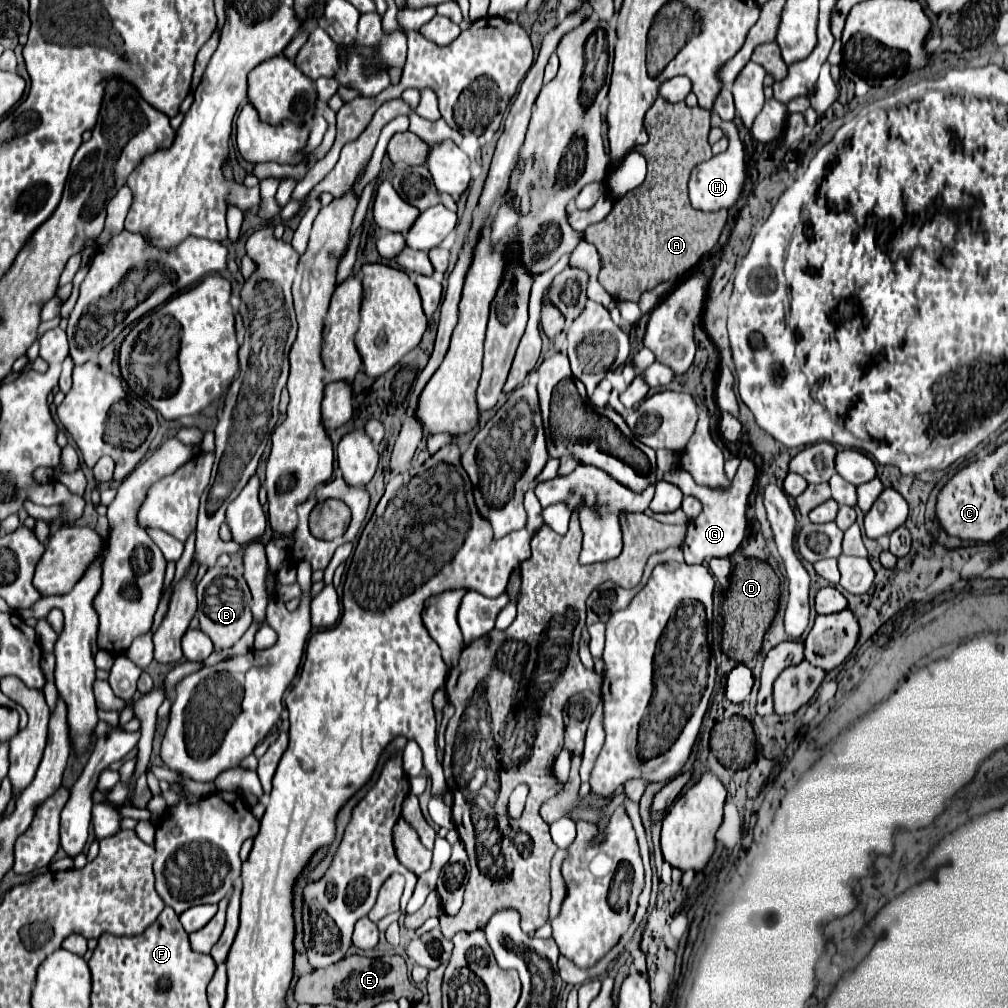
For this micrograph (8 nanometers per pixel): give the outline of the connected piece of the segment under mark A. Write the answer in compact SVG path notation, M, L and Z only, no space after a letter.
M657 99L653 107L645 113L645 129L649 133L649 143L643 149L643 155L647 159L647 177L641 183L641 187L629 191L625 197L615 199L611 213L587 227L585 231L585 241L593 243L597 251L601 253L601 273L599 273L599 283L605 287L605 291L619 301L639 301L643 291L649 291L657 287L659 283L677 279L691 271L699 259L709 253L717 241L719 235L725 227L727 221L727 211L697 211L689 203L687 195L687 181L693 165L707 161L711 157L711 145L707 143L707 133L711 127L711 113L701 107L687 107L683 101L681 103L667 103L663 99Z

